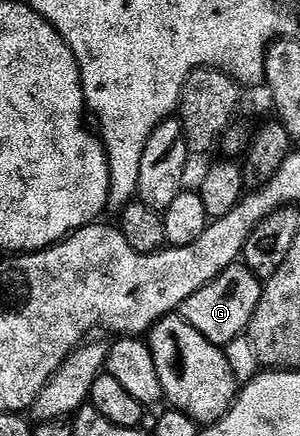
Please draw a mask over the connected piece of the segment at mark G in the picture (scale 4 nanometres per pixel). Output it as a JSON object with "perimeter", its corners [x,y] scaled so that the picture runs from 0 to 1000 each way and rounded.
{"perimeter":[[[790,606],[753,615],[700,651],[660,661],[597,706],[597,722],[617,729],[687,780],[717,794],[753,798],[823,759],[833,734],[867,695],[870,640],[857,638],[823,610]]]}

